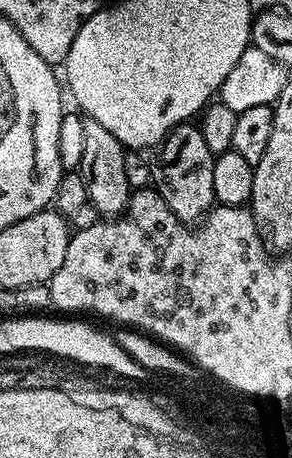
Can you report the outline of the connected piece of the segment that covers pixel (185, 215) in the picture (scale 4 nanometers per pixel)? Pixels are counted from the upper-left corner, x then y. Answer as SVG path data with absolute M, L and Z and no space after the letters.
M183 123L176 127L162 143L161 158L164 162L161 174L165 182L161 193L182 222L195 224L202 221L214 207L213 168L216 155L210 150L204 131L194 123Z

